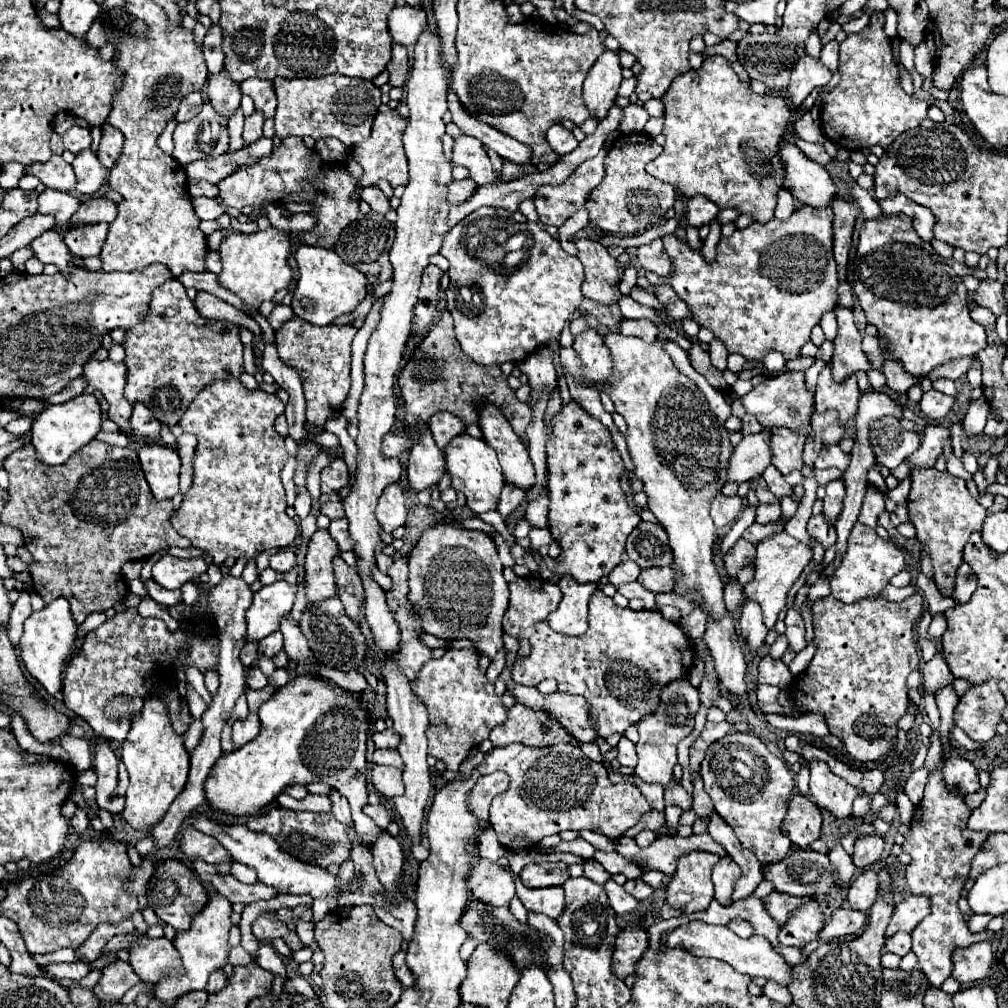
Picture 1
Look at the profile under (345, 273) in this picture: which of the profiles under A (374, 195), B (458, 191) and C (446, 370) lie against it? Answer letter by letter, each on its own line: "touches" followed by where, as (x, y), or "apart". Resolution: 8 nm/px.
A: apart
B: apart
C: apart

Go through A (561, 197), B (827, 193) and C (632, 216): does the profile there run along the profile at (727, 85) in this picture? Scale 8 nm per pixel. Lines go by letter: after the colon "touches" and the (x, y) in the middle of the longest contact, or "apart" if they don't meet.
A: apart
B: touches (783, 162)
C: touches (658, 178)

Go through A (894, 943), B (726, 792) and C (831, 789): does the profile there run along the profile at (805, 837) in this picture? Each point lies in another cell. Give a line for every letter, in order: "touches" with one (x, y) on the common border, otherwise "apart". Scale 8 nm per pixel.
A: apart
B: touches (783, 820)
C: touches (816, 805)

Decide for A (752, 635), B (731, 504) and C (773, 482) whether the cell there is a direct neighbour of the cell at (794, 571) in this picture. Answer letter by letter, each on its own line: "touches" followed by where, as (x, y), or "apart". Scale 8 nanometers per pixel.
A: touches (761, 612)
B: apart
C: apart

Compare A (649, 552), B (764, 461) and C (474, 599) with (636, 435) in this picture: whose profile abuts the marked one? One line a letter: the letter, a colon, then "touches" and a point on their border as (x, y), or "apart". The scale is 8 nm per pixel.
A: touches (668, 542)
B: touches (727, 471)
C: apart

